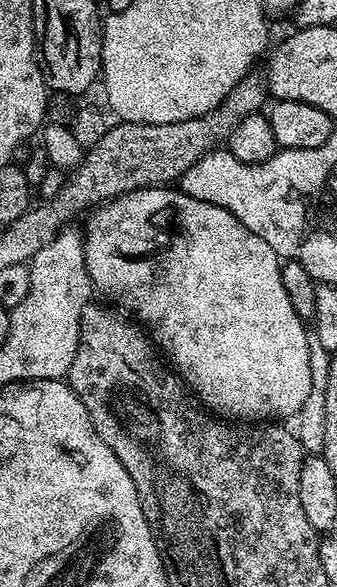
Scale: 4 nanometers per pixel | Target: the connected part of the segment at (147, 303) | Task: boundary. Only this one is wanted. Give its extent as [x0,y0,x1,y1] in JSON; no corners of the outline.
[82,187,312,423]

